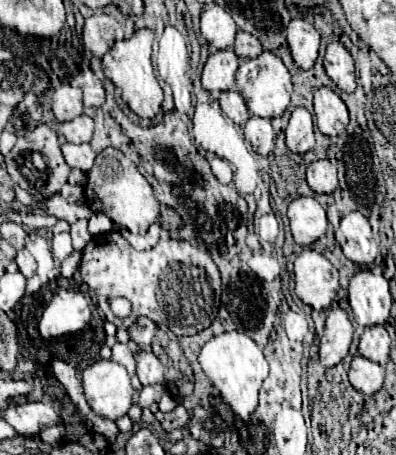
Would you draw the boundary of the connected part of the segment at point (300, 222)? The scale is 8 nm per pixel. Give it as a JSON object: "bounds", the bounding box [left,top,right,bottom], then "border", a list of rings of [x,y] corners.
{"bounds":[288,197,326,247],"border":[[[298,197],[288,205],[288,219],[292,237],[306,247],[326,233],[326,211],[314,197]]]}

